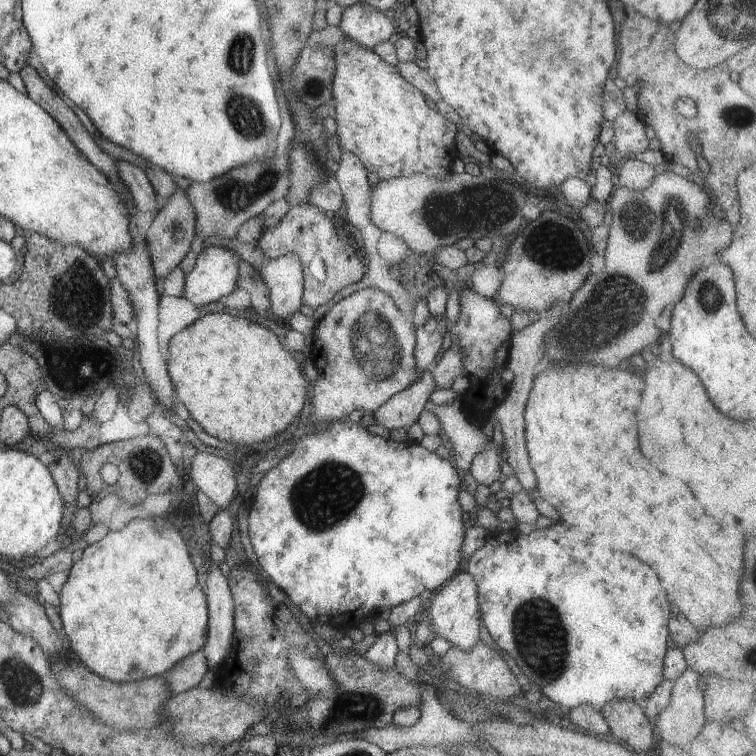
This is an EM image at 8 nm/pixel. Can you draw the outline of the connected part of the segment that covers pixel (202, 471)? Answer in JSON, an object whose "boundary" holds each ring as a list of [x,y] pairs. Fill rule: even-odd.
{"boundary":[[[197,452],[185,477],[196,482],[219,507],[226,509],[237,495],[236,476],[228,459],[206,452]]]}

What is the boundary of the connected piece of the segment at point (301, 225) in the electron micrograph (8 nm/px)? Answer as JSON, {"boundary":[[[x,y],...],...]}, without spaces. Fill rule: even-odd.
{"boundary":[[[310,204],[292,207],[274,228],[264,228],[256,242],[267,259],[275,259],[288,253],[298,256],[304,275],[303,304],[314,310],[330,302],[334,294],[344,286],[358,282],[367,272],[366,266],[356,255],[356,248],[338,238],[332,221],[324,213]]]}

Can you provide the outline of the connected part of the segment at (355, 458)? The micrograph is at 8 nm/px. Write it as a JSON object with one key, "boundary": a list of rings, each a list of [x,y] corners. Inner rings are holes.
{"boundary":[[[348,419],[331,421],[328,430],[297,435],[292,442],[295,445],[294,450],[277,466],[267,470],[264,478],[258,483],[258,492],[251,500],[249,537],[258,556],[259,570],[283,590],[313,623],[326,625],[332,622],[334,626],[352,626],[373,618],[376,613],[419,596],[425,590],[436,592],[458,572],[463,562],[466,562],[460,553],[464,544],[464,533],[468,527],[462,520],[463,511],[458,501],[462,473],[452,466],[449,459],[442,458],[437,452],[426,450],[421,443],[410,440],[397,442],[388,436],[374,436],[362,425],[352,423]]]}

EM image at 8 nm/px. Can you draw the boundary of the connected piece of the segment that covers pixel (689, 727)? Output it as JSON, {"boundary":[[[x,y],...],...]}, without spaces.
{"boundary":[[[687,669],[673,682],[670,704],[658,715],[658,732],[665,746],[690,748],[695,738],[702,732],[705,720],[705,698],[703,690],[698,687],[700,674],[694,669]]]}

